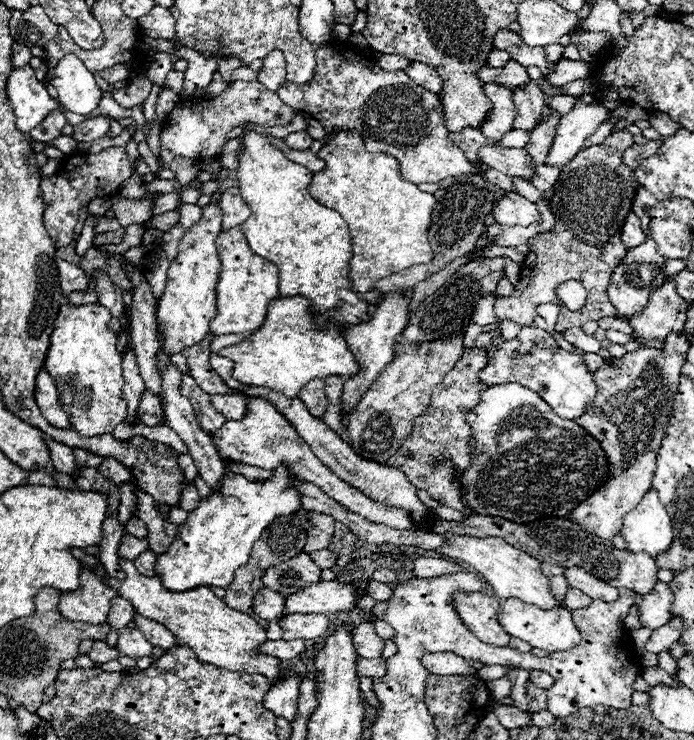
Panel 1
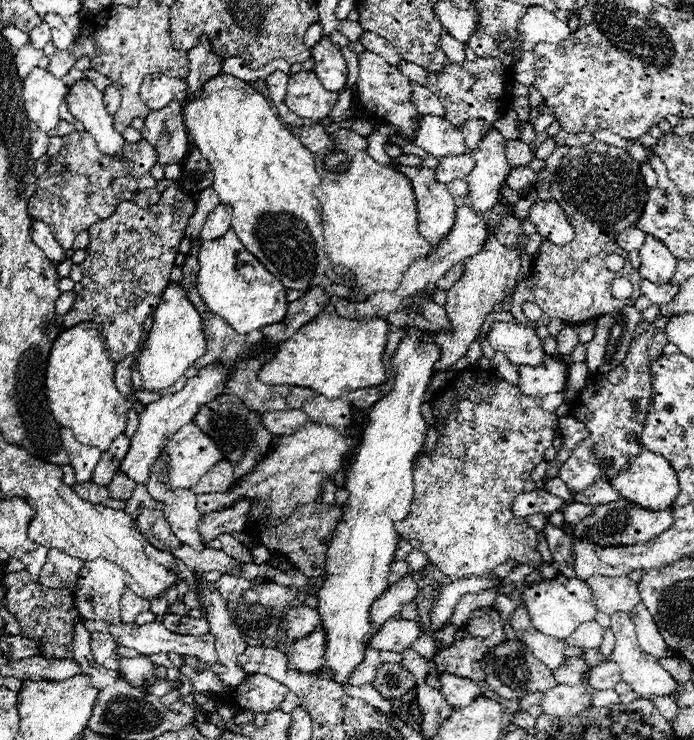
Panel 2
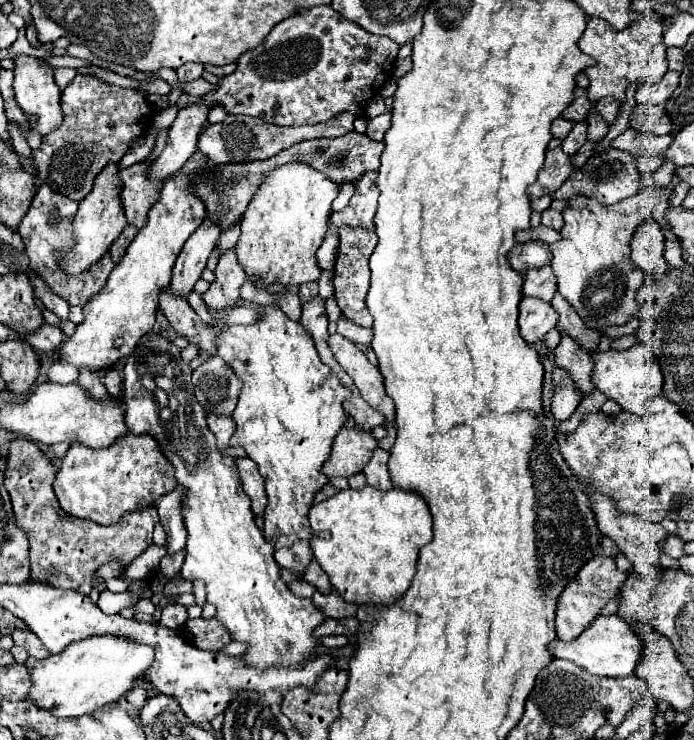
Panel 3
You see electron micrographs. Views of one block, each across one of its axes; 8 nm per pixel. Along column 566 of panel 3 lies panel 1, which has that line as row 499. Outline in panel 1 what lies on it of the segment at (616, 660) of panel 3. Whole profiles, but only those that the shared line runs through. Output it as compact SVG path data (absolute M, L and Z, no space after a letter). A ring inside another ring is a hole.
M658 490L646 492L646 496L624 516L624 524L620 534L626 540L626 548L630 552L650 552L650 556L658 556L658 552L666 552L672 544L672 522L658 498Z

